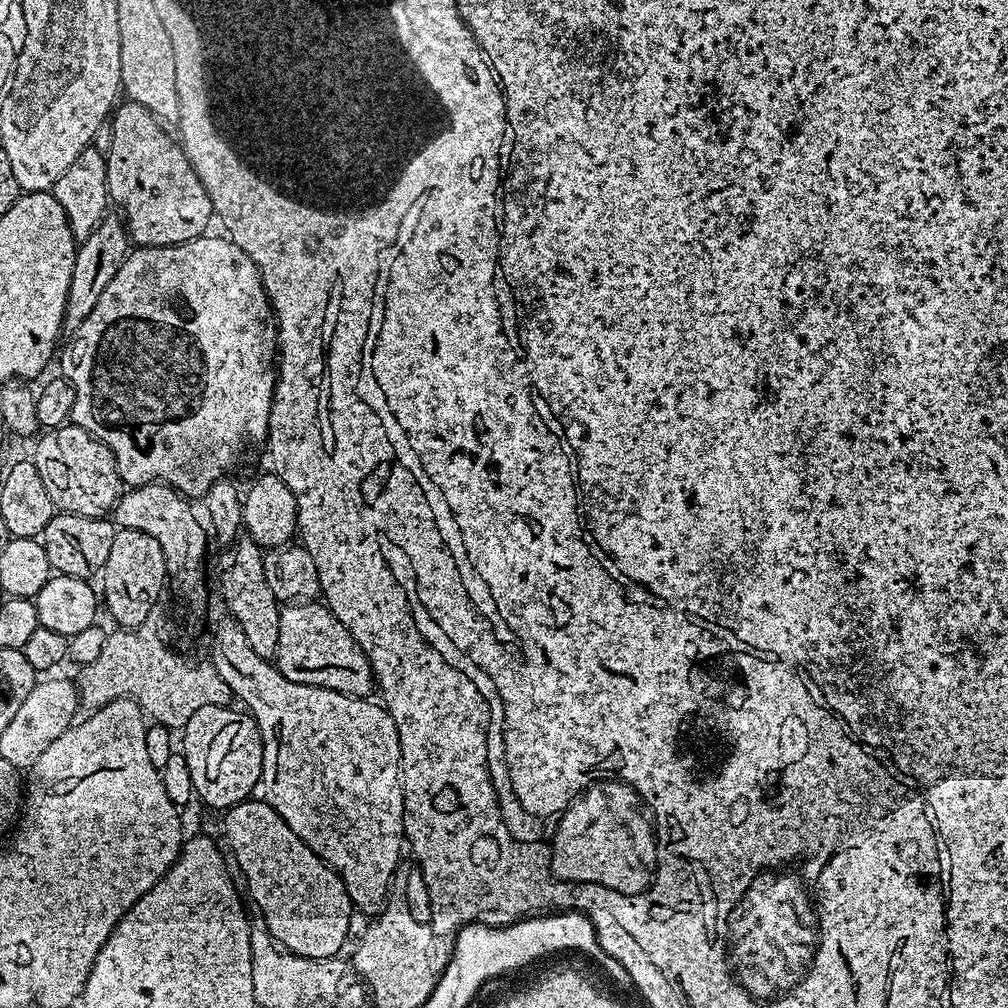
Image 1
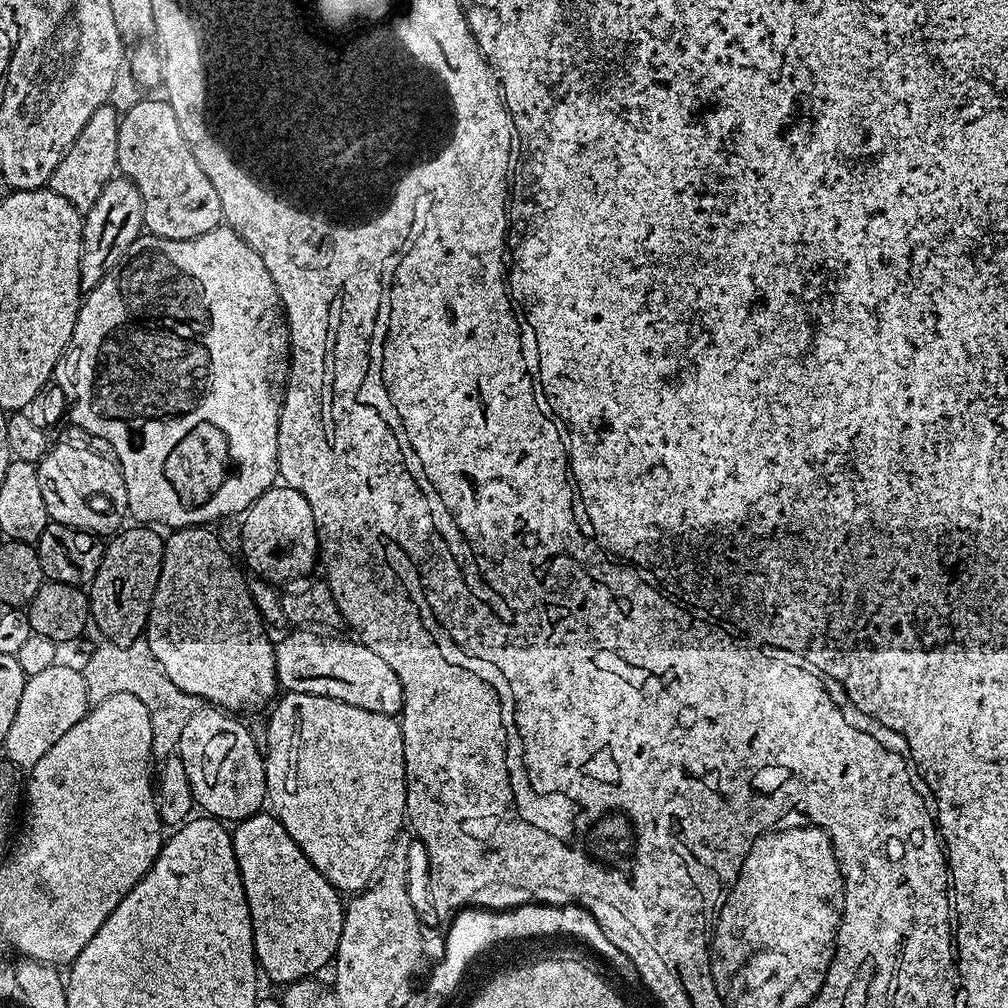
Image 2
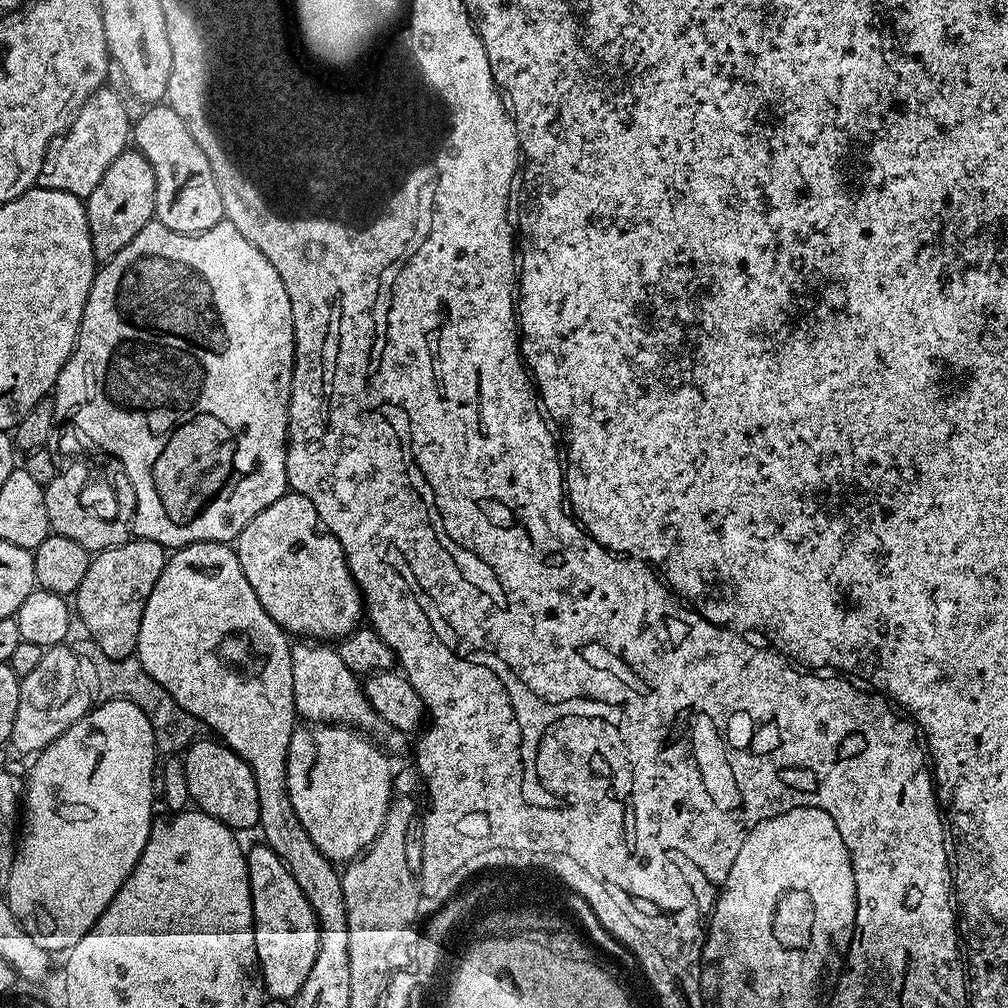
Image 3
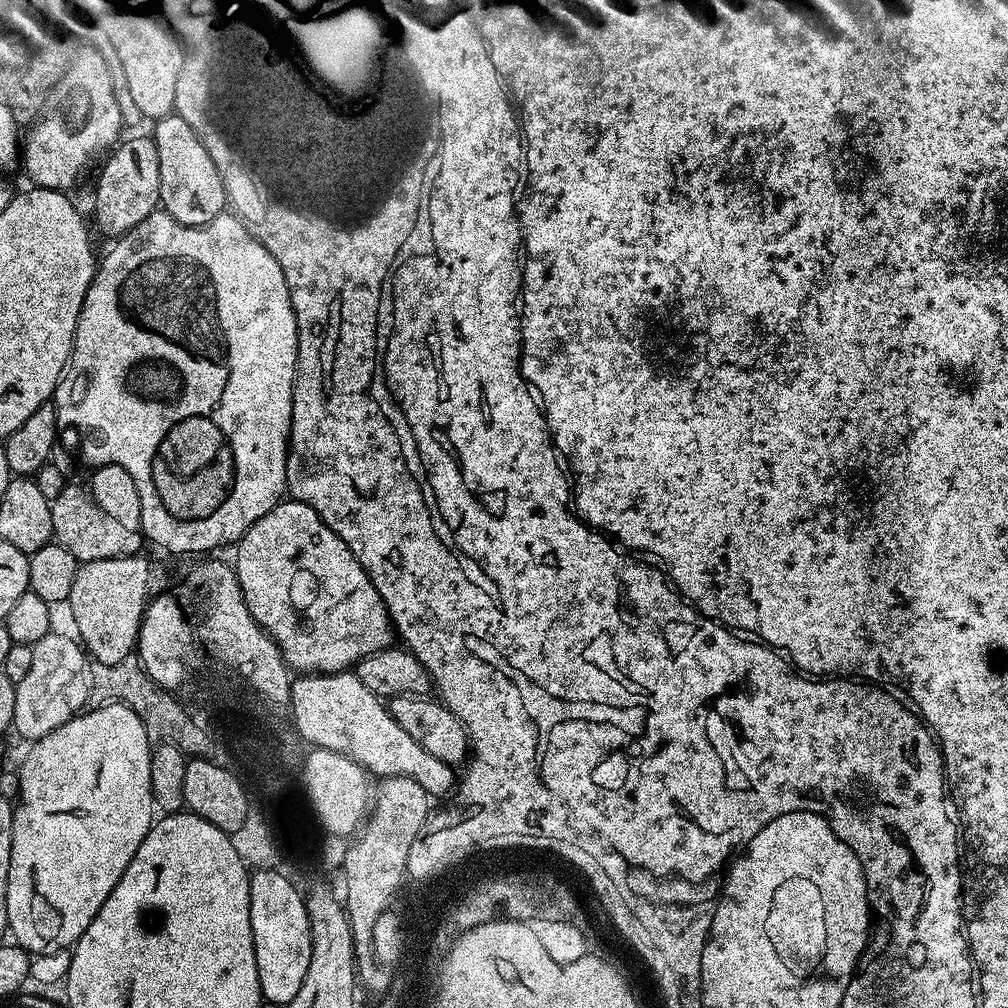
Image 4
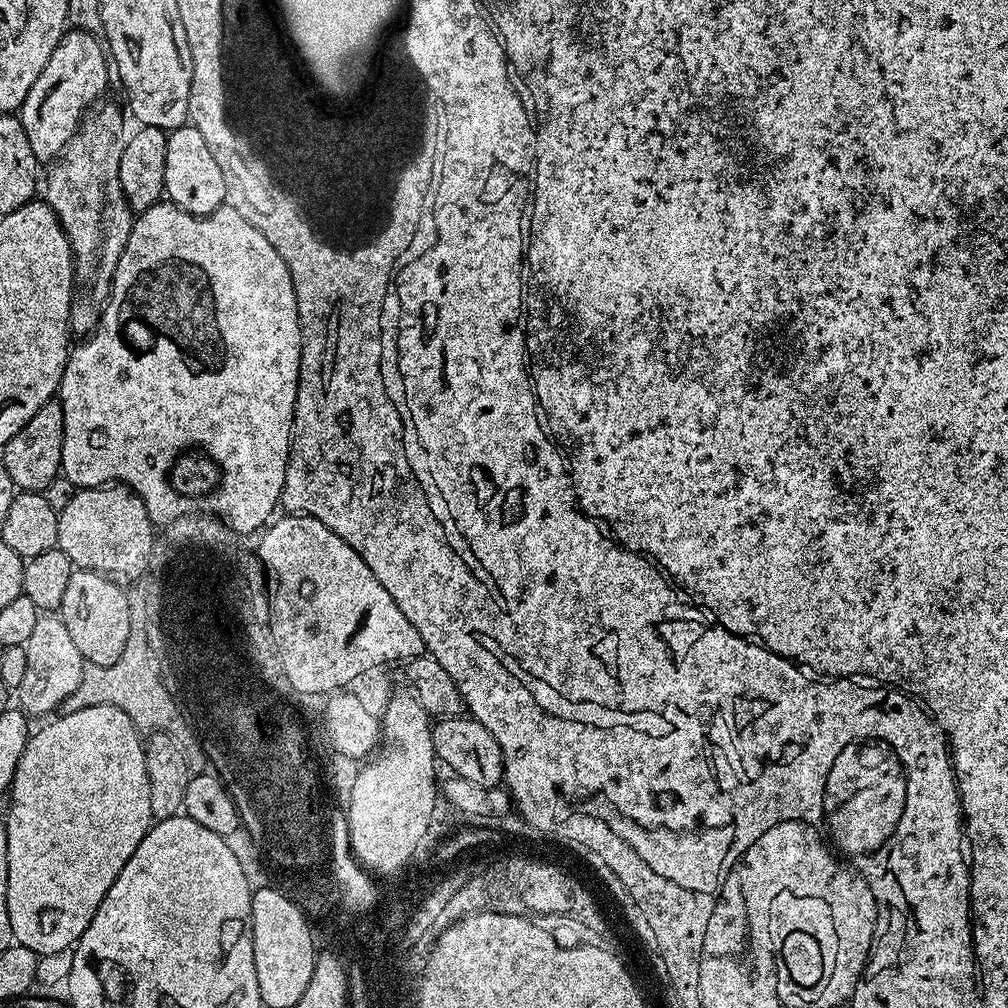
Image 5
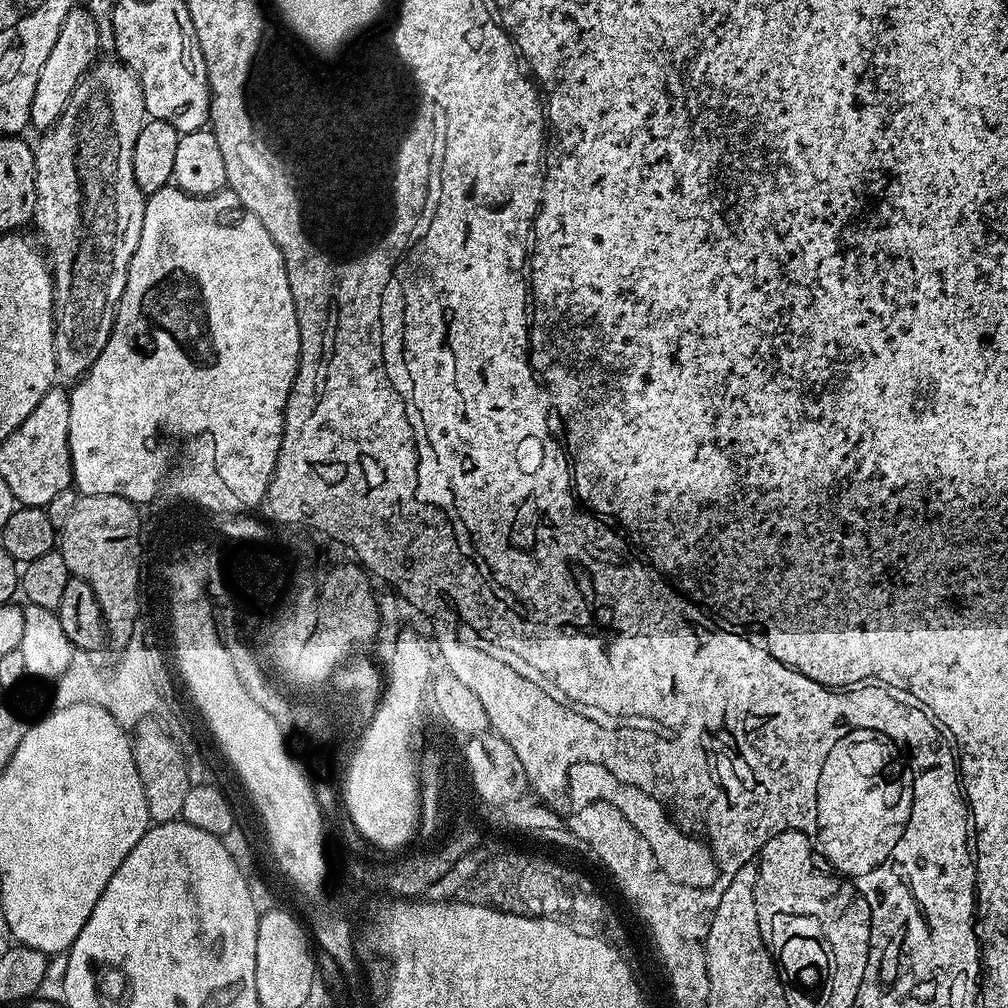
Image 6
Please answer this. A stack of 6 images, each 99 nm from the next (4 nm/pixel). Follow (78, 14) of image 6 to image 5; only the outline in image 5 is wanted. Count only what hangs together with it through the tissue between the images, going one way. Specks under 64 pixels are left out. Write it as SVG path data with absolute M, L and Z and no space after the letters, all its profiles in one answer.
M70 28L55 47L42 74L31 84L30 92L18 110L18 119L30 142L37 163L51 163L59 157L76 133L84 108L109 87L106 50L101 39L86 30Z

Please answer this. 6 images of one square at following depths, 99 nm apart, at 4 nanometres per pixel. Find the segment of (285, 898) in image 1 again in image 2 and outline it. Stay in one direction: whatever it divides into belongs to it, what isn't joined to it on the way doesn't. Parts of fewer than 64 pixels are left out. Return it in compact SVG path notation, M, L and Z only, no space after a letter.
M271 811L255 812L231 829L232 845L252 919L259 967L279 986L315 977L336 959L345 901L336 887L302 854Z

